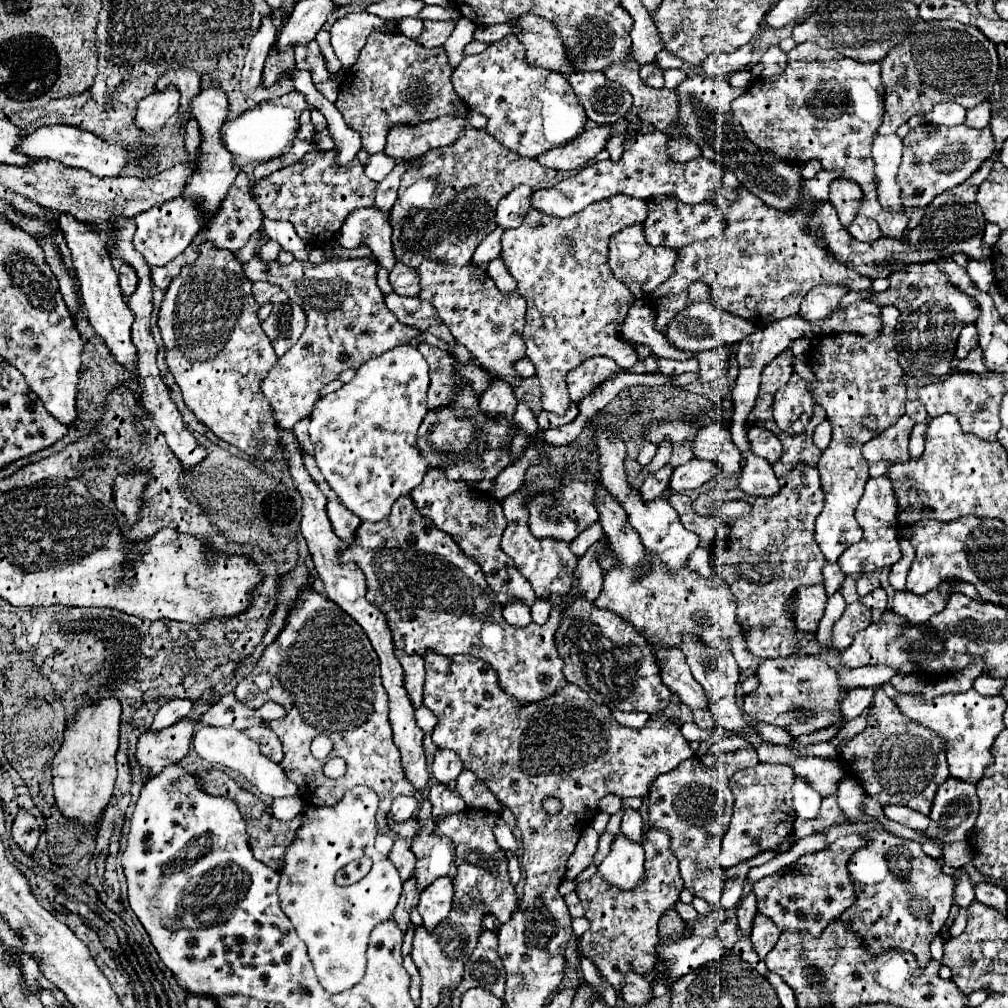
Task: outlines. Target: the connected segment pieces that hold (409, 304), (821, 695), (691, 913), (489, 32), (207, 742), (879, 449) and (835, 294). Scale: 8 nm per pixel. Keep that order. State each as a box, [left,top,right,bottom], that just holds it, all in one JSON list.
[[384,292,456,344],[744,654,848,736],[676,902,698,922],[474,22,520,42],[194,728,298,798],[862,416,914,462],[800,286,846,322]]

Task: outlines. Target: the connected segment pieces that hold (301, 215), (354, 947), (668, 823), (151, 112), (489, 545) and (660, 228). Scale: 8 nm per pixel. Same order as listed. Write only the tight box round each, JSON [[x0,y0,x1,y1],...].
[[250,148,376,240],[278,786,402,994],[648,748,756,904],[136,86,180,134],[410,468,534,606],[644,194,726,250]]

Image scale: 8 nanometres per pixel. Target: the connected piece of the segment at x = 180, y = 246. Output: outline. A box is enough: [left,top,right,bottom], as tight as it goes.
[132,198,202,266]

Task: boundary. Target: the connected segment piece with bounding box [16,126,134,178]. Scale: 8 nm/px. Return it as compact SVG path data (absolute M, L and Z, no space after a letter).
M40 126L36 130L30 130L22 136L20 144L16 146L16 152L28 156L28 158L52 158L58 160L66 166L74 166L74 168L84 168L100 178L112 178L118 176L128 162L134 158L132 154L128 154L124 148L120 146L112 146L104 140L100 140L98 136L94 136L92 132L74 128L74 126Z

